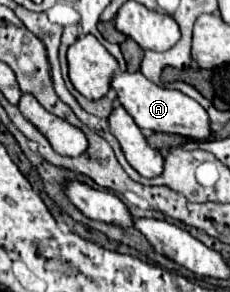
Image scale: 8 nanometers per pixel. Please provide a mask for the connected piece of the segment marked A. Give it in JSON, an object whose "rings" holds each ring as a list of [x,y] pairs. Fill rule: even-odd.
{"rings":[[[141,72],[117,74],[111,82],[111,88],[117,90],[119,102],[123,104],[123,108],[127,112],[131,112],[131,116],[143,130],[179,134],[179,136],[193,138],[193,140],[207,140],[211,136],[207,110],[199,102],[195,102],[193,98],[189,98],[187,94],[183,94],[179,90],[169,90],[169,88],[157,86],[151,80],[147,80]]]}

